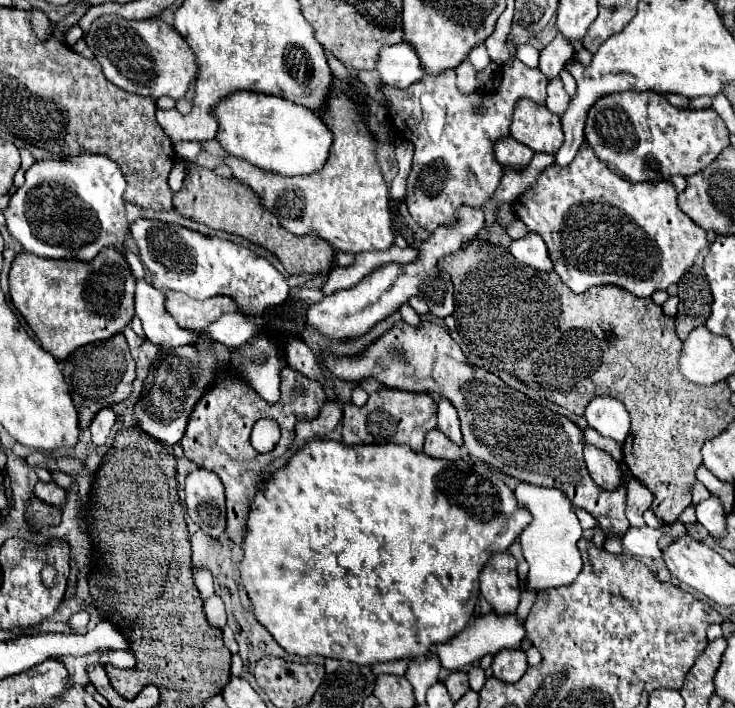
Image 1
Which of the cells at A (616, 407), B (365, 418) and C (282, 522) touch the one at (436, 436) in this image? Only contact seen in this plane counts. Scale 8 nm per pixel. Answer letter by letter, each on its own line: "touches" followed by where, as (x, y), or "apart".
A: apart
B: touches (425, 436)
C: touches (441, 458)

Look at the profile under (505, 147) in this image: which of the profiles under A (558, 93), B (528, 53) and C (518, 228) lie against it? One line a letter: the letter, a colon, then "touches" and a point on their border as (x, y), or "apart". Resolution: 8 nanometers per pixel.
A: apart
B: apart
C: apart

